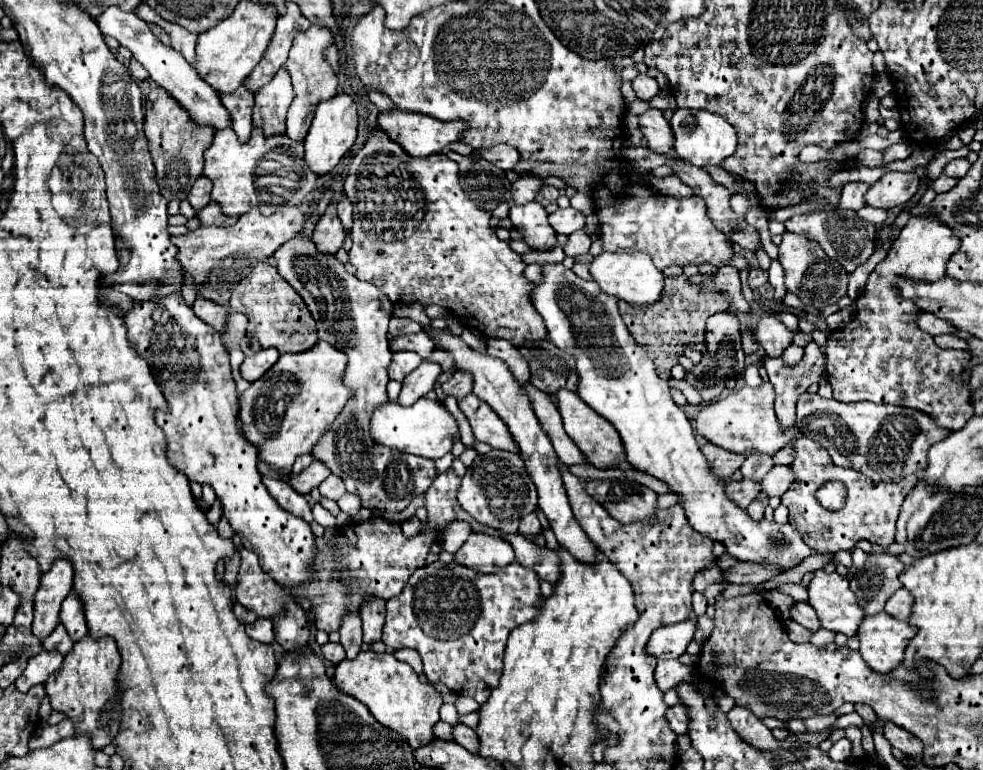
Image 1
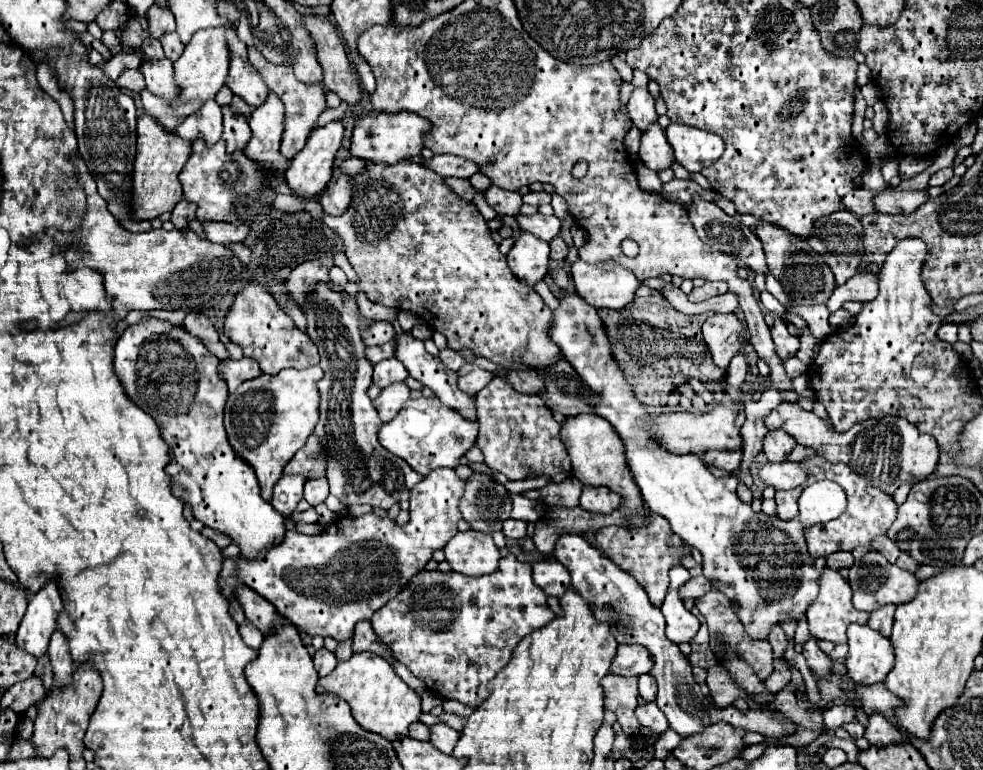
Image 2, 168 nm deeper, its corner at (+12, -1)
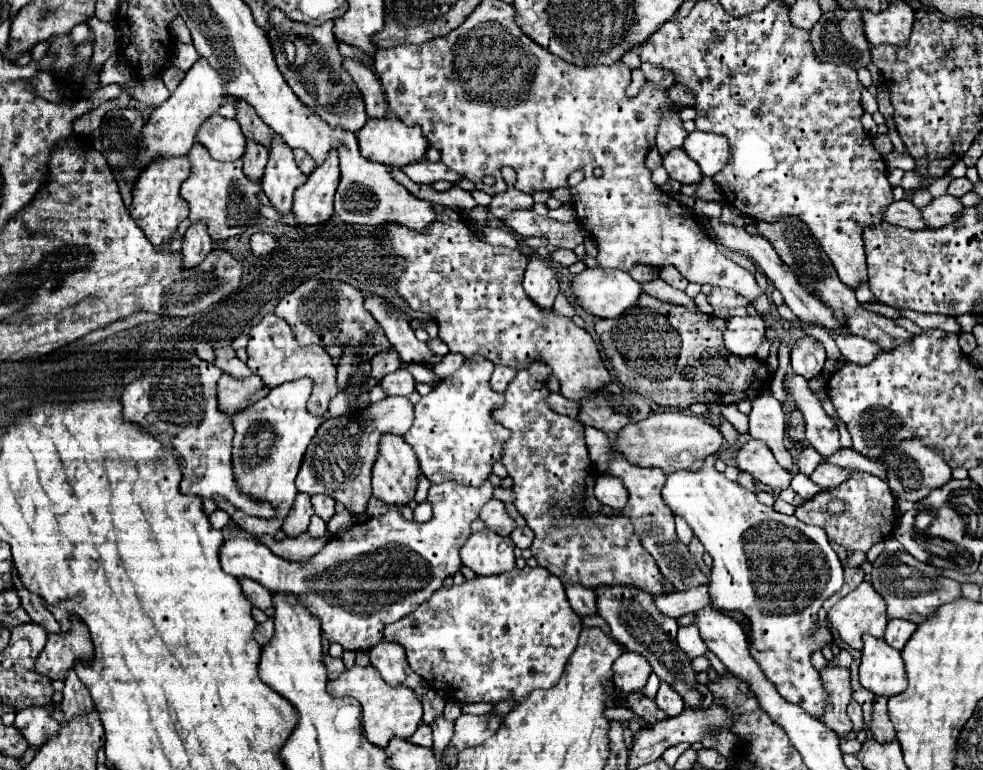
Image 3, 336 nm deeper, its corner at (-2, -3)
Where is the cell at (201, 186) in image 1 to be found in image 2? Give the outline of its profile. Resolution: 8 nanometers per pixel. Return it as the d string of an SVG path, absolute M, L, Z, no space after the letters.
M182 198L182 200L176 204L176 208L172 210L172 224L174 224L178 230L188 228L188 222L194 220L194 218L196 218L196 206L194 206L192 202L184 200L184 198Z

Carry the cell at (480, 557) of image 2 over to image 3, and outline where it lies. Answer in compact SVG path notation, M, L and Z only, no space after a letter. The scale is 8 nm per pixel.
M488 528L474 532L460 550L464 566L474 570L478 576L494 576L514 570L514 542Z

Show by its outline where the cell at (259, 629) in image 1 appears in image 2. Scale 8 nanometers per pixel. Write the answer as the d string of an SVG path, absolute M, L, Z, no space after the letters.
M244 620L244 622L240 624L240 636L242 636L242 640L244 640L250 648L254 648L254 650L260 650L260 646L262 646L262 642L264 642L262 632L258 632L258 628L254 628L248 620Z

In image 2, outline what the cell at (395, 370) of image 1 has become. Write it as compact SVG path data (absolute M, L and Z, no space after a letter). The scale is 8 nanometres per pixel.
M388 358L388 360L374 364L374 384L378 384L380 388L386 388L386 386L390 386L398 380L406 380L406 378L408 378L408 372L398 358Z

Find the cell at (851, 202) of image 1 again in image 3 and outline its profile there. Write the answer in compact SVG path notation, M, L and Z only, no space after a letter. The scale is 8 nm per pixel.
M908 200L892 202L888 206L888 210L884 212L884 222L894 224L894 226L902 226L902 228L910 228L910 230L928 228L928 224L922 218L922 212Z

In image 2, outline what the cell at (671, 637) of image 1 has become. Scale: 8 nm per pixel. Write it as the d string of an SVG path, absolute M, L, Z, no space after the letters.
M620 644L610 670L620 676L640 676L640 674L650 672L652 666L654 666L654 660L650 652L646 650L646 646Z

